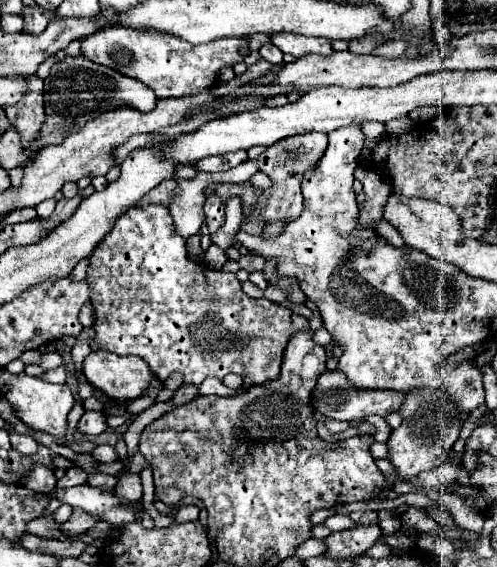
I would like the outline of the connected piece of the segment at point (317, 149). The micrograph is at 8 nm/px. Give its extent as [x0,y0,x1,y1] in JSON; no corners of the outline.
[258,133,328,225]

